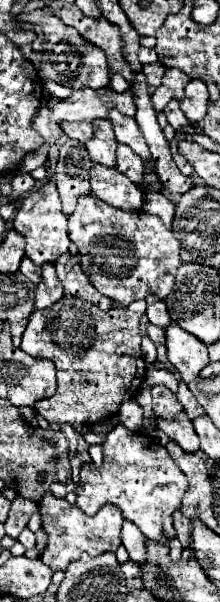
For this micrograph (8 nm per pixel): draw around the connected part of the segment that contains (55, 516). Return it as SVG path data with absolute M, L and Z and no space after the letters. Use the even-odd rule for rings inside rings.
M46 491L40 501L40 515L42 515L42 529L48 533L48 545L40 553L40 559L52 569L66 569L70 561L76 561L84 551L88 555L100 555L104 551L116 551L120 545L120 527L122 527L122 513L116 505L104 505L96 515L84 515L76 505L68 503L62 497L56 497L52 491Z

